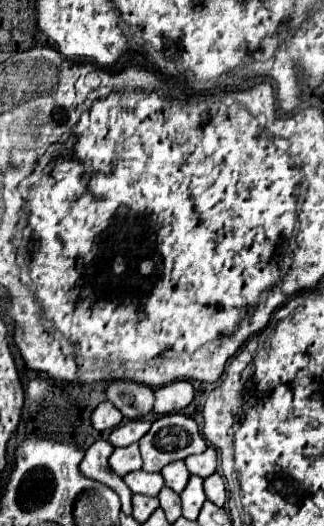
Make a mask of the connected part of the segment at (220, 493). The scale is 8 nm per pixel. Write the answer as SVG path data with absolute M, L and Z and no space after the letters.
M217 472L205 480L205 494L213 504L217 504L217 506L225 504L225 484Z

